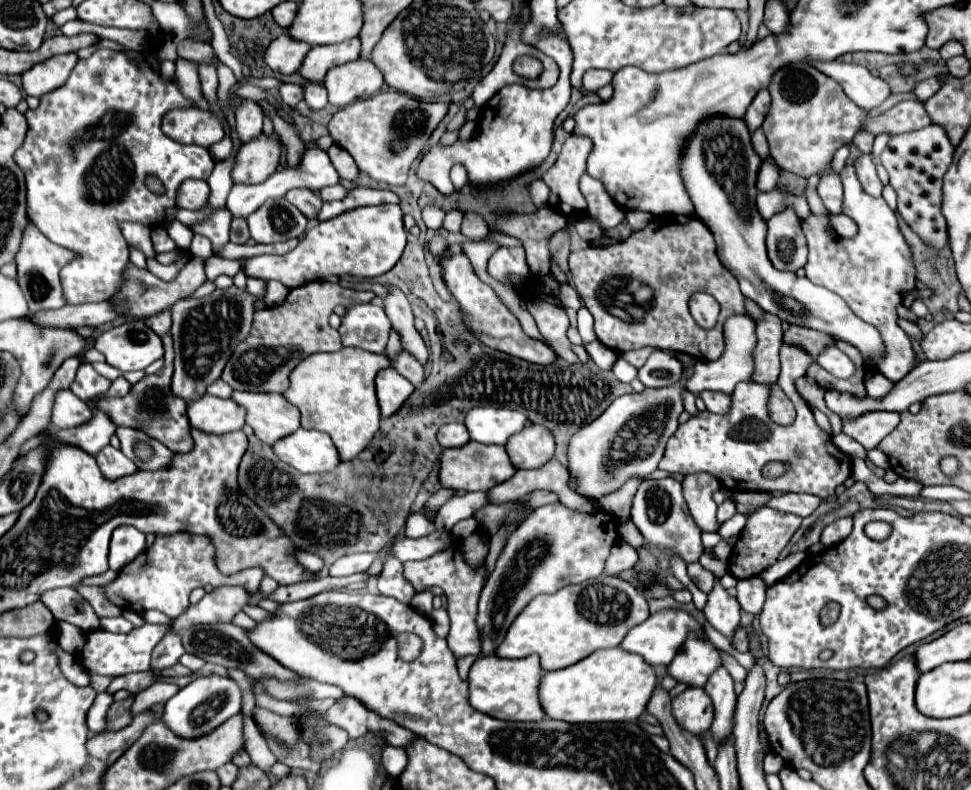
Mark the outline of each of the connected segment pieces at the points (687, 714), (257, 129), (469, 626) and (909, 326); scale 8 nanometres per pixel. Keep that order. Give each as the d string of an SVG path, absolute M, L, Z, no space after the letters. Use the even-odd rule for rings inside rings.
M688 688L672 700L672 714L676 722L692 734L702 734L712 726L714 708L704 688Z
M242 98L240 106L236 108L236 126L242 142L248 142L252 136L258 136L262 132L262 118L264 118L264 112L260 104L256 104L254 100Z
M448 548L422 562L404 562L404 578L412 584L412 588L416 592L424 592L426 588L432 588L432 586L438 586L444 590L444 594L448 598L448 614L450 614L450 624L452 624L446 642L456 660L464 658L464 656L480 654L480 632L476 632L474 620L476 620L480 590L484 586L484 574L486 574L484 568L472 570L456 548Z
M902 318L898 319L898 325L910 336L916 339L916 342L922 342L922 338L924 334L918 327L918 325L908 321L904 320Z

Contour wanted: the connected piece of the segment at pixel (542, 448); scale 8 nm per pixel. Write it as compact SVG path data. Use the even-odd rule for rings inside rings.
M528 424L506 444L508 456L518 470L540 468L554 456L554 434L542 424Z

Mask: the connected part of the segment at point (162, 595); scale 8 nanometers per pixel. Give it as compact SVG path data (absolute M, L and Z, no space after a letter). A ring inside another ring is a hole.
M178 532L176 536L158 536L152 548L140 554L128 568L118 572L118 578L104 586L108 600L112 600L118 608L130 612L146 612L160 610L170 618L178 618L190 606L188 596L194 588L204 586L240 586L250 596L260 592L260 580L264 576L262 568L250 568L250 572L236 572L224 576L214 562L214 546L204 540L204 536L192 536L188 532Z

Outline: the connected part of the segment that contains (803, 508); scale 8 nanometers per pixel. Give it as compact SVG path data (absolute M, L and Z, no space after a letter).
M784 494L784 496L774 496L772 500L768 500L766 506L780 510L780 512L792 512L792 514L806 518L820 506L820 502L822 500L814 494Z

